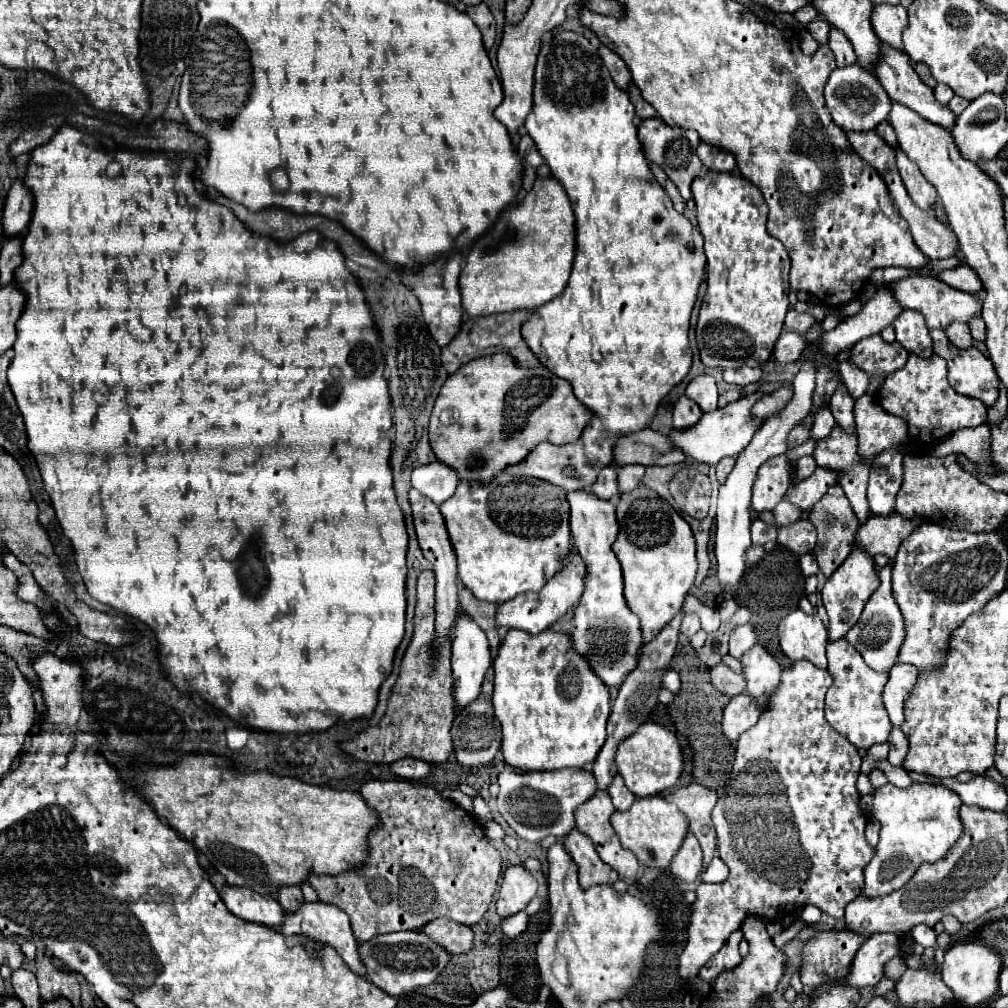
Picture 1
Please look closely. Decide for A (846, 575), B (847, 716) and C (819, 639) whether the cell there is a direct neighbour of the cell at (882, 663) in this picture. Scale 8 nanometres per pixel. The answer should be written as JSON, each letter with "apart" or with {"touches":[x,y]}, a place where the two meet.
{"A":{"touches":[866,602]},"B":{"touches":[862,657]},"C":"apart"}

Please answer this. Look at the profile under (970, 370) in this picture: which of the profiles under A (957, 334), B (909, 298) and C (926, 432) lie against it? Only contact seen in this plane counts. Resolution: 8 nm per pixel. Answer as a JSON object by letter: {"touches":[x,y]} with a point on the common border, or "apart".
{"A":{"touches":[954,344]},"B":{"touches":[938,329]},"C":{"touches":[952,387]}}

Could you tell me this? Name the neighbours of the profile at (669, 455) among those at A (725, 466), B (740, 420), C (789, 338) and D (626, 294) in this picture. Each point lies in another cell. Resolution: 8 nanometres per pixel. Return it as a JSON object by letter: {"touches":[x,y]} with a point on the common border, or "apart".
{"A":"apart","B":{"touches":[678,447]},"C":"apart","D":{"touches":[621,437]}}

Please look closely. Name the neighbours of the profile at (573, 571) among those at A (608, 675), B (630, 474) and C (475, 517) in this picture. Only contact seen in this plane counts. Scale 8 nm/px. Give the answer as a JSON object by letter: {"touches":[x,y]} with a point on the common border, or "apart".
{"A":{"touches":[584,575]},"B":"apart","C":{"touches":[535,591]}}

